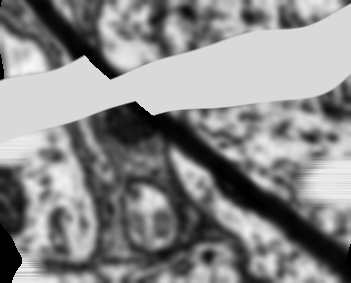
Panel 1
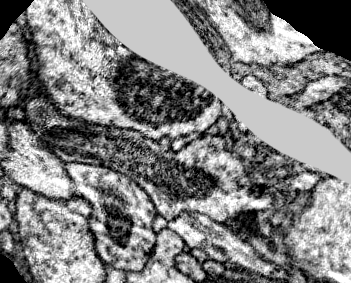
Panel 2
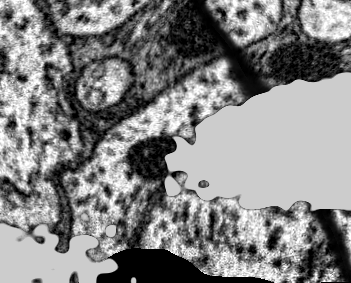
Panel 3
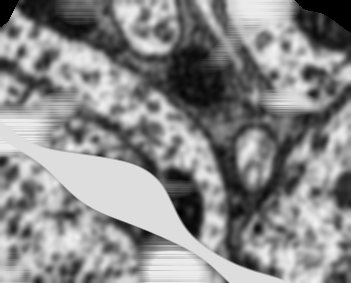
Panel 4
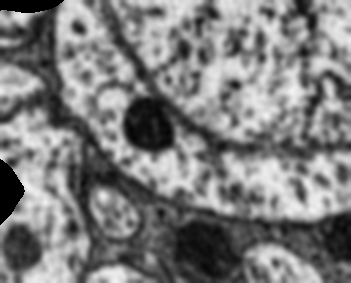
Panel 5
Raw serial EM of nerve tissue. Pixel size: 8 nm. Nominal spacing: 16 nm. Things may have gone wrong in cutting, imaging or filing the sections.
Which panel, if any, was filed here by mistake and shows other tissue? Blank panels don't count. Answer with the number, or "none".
2

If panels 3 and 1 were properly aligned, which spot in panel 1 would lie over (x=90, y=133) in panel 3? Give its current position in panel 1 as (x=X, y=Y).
(x=207, y=229)

